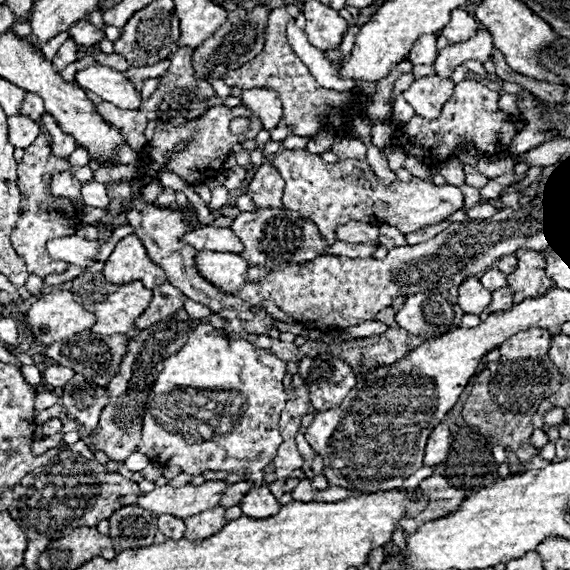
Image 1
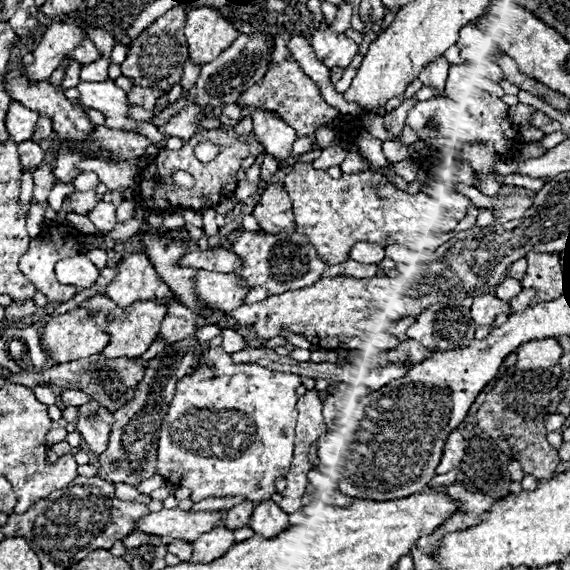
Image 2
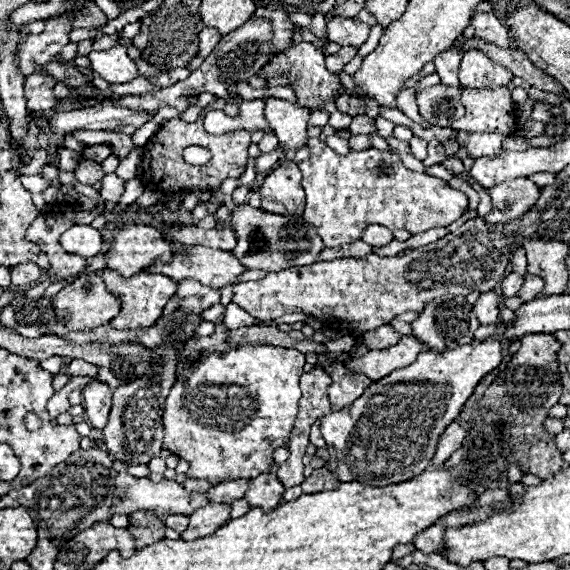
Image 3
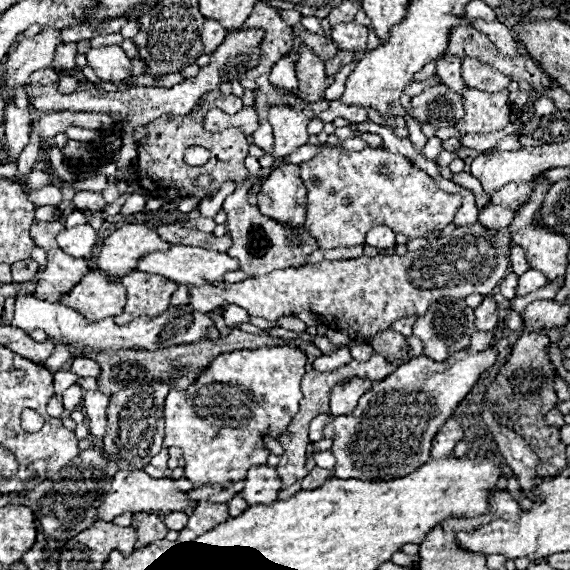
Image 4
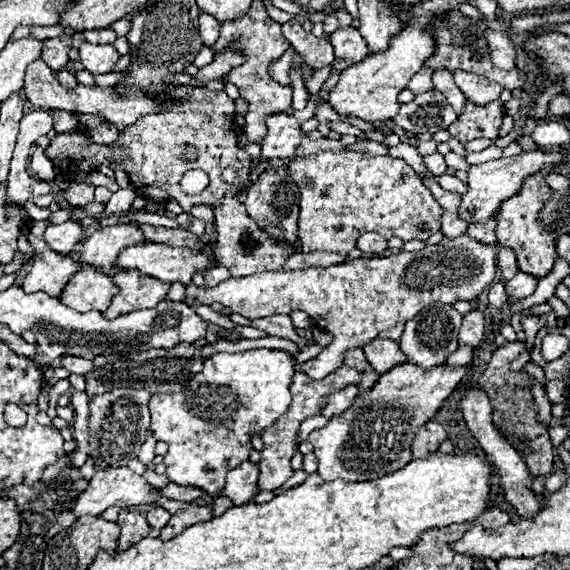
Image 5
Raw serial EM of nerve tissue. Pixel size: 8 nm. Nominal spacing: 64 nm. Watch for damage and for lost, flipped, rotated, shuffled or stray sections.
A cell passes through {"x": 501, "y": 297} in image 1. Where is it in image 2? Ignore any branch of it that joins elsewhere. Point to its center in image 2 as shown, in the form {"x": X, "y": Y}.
{"x": 520, "y": 303}

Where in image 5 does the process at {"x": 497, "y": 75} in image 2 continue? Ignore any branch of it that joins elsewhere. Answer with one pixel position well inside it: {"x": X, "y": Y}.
{"x": 481, "y": 91}

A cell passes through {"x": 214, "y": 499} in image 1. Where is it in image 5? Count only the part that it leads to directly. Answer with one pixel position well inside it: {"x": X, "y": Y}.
{"x": 119, "y": 488}

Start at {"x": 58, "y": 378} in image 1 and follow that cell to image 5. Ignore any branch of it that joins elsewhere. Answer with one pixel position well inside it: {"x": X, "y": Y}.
{"x": 75, "y": 365}

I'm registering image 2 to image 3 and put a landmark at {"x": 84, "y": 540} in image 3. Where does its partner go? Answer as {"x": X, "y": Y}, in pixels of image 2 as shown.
{"x": 86, "y": 569}

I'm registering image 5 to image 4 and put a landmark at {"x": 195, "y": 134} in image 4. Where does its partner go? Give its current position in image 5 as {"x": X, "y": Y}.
{"x": 188, "y": 133}

